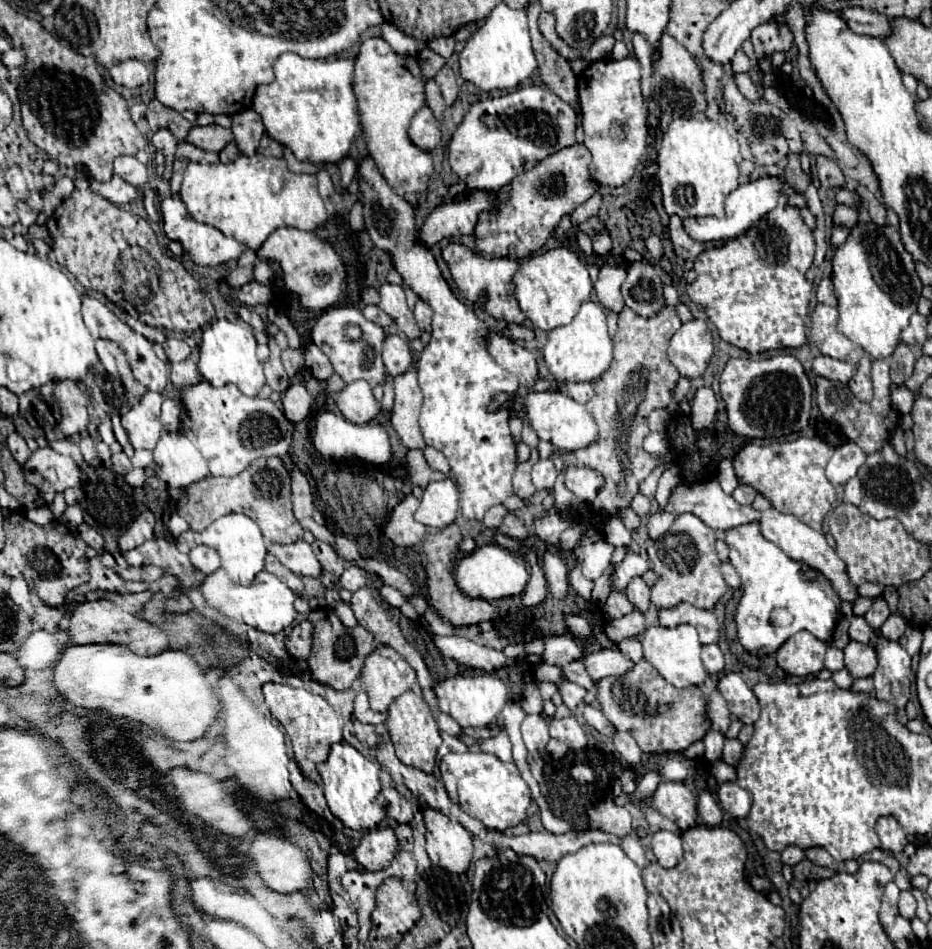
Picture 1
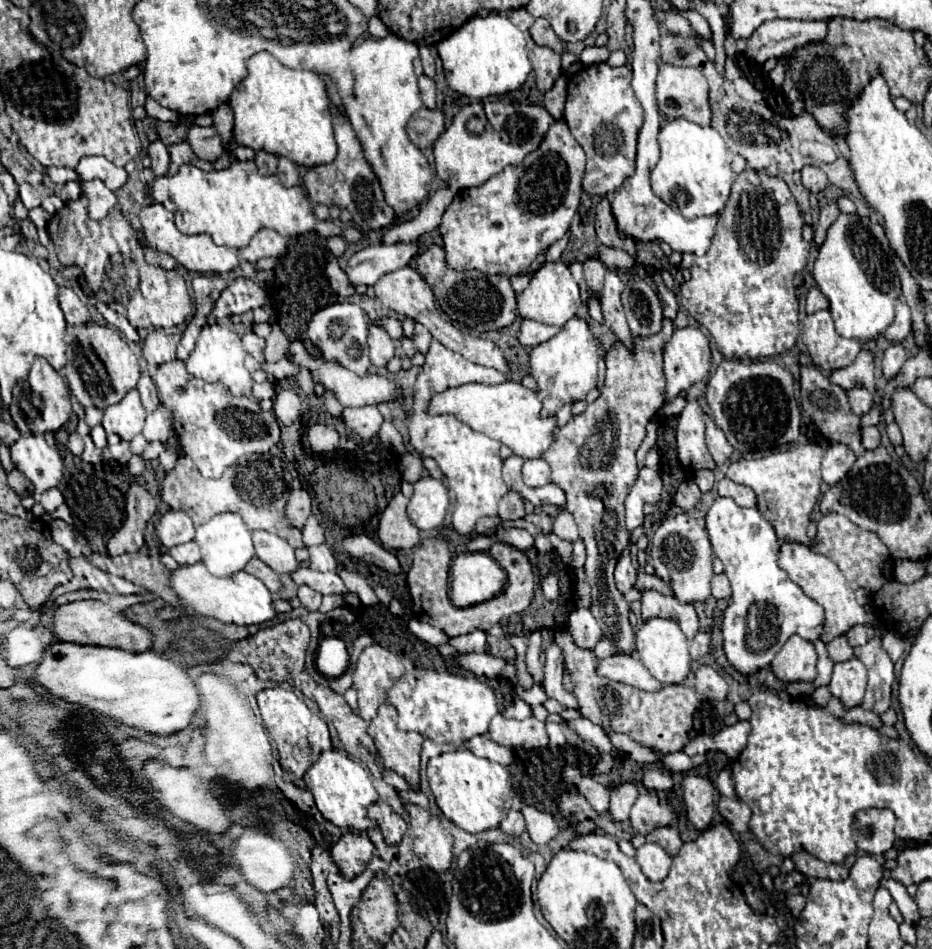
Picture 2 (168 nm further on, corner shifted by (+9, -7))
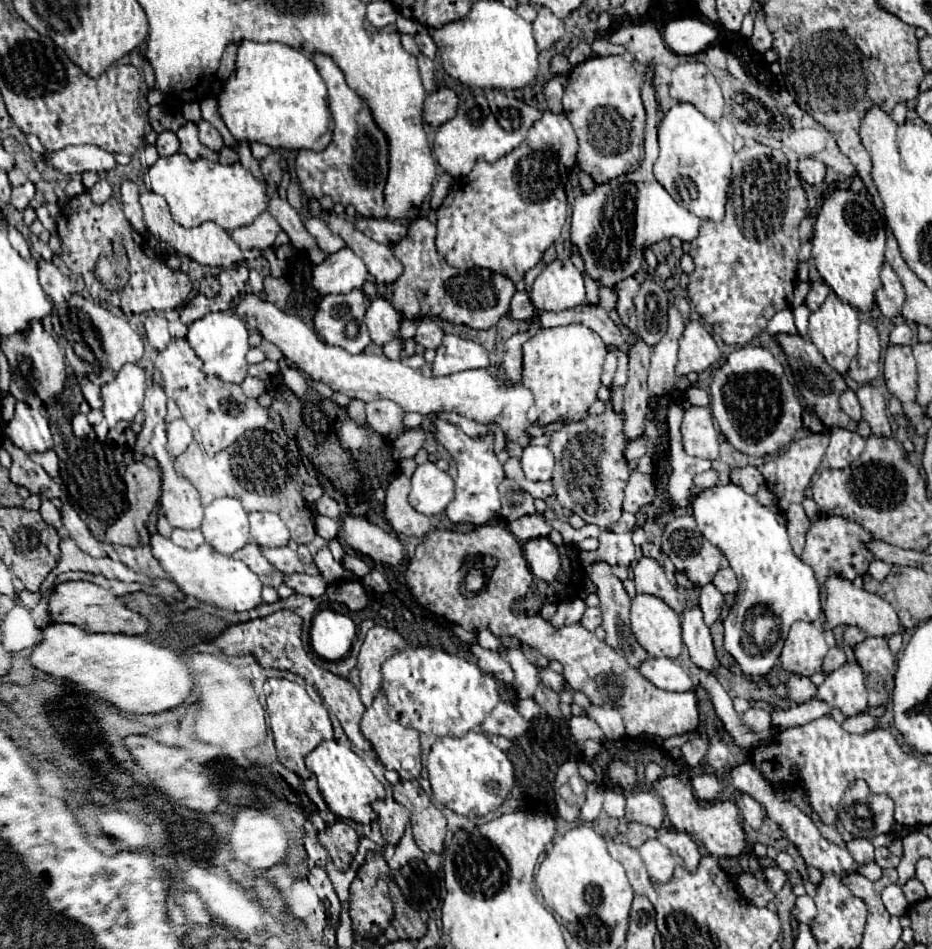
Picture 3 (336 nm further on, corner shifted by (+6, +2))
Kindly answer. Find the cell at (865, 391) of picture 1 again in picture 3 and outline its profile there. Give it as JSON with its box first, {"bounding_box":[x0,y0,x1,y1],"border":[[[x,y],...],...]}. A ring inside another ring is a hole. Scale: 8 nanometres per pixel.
{"bounding_box":[855,385,893,437],"border":[[[861,385],[855,391],[855,395],[857,395],[859,403],[861,403],[863,419],[869,423],[873,435],[883,435],[883,437],[893,435],[889,419],[887,419],[887,413],[885,413],[883,395],[873,385]]]}

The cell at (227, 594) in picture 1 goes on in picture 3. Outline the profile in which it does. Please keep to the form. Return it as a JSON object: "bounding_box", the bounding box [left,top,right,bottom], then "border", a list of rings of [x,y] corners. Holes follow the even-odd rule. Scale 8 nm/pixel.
{"bounding_box":[151,533,263,613],"border":[[[155,533],[151,537],[151,551],[155,559],[161,563],[161,567],[165,569],[165,573],[171,577],[171,581],[175,581],[175,585],[185,595],[191,595],[203,603],[209,603],[227,611],[237,611],[237,613],[251,611],[263,603],[261,579],[243,561],[213,553],[205,543],[195,551],[187,551],[177,547],[171,539]]]}

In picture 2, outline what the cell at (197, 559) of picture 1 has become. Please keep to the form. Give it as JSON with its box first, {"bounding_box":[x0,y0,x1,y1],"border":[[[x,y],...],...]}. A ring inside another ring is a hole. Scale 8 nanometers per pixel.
{"bounding_box":[170,542,200,564],"border":[[[186,542],[180,546],[172,546],[170,556],[178,564],[196,564],[196,562],[200,562],[200,548],[196,542]]]}

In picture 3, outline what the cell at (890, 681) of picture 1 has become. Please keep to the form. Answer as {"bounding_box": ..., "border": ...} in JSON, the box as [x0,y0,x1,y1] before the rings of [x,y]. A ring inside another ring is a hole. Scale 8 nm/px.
{"bounding_box":[855,637,895,707],"border":[[[867,637],[855,645],[855,659],[865,671],[865,685],[869,691],[869,707],[887,705],[893,691],[895,657],[887,647],[885,637]]]}

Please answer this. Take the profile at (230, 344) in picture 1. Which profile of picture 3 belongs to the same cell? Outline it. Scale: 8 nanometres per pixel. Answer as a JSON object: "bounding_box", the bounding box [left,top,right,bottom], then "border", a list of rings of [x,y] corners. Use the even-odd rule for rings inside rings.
{"bounding_box":[187,311,249,383],"border":[[[233,311],[207,313],[203,319],[197,319],[195,323],[191,323],[189,333],[187,333],[187,341],[191,349],[203,361],[203,371],[207,375],[217,375],[219,379],[227,383],[243,383],[243,379],[247,377],[247,367],[249,367],[245,359],[249,351],[247,337],[249,337],[247,325]]]}

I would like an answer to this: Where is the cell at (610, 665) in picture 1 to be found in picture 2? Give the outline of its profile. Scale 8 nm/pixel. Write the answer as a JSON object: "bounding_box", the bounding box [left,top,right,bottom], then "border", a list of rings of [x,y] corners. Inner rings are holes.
{"bounding_box":[598,654,664,692],"border":[[[616,654],[616,656],[604,658],[604,660],[600,660],[598,672],[604,678],[610,678],[610,680],[616,680],[622,684],[630,684],[630,686],[646,690],[646,692],[658,692],[664,688],[664,684],[658,682],[636,656]]]}

